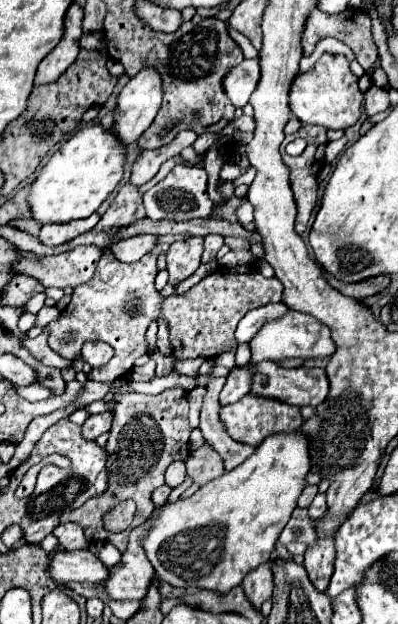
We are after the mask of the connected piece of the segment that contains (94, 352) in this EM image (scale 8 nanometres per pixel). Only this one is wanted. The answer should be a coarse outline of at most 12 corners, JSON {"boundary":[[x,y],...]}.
{"boundary":[[85,343],[81,355],[93,369],[111,361],[113,347]]}

